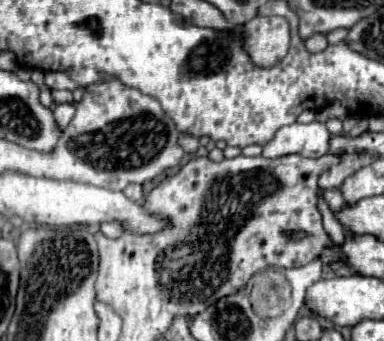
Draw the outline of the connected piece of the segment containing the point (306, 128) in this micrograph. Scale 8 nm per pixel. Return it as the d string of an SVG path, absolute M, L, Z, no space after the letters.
M310 122L310 124L290 124L276 132L274 140L264 146L264 158L278 158L284 154L300 154L300 156L322 156L330 150L330 138L326 124Z

